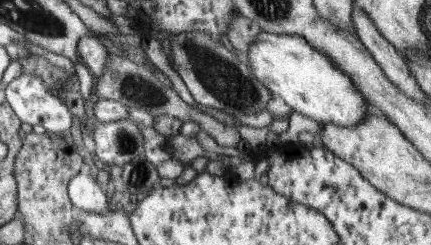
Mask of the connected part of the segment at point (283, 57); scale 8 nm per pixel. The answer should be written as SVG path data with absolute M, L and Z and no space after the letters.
M259 33L256 42L249 45L249 65L252 75L265 85L269 92L279 94L295 112L323 124L349 127L360 124L369 111L374 111L368 100L357 90L336 61L313 47L301 36L266 35Z

